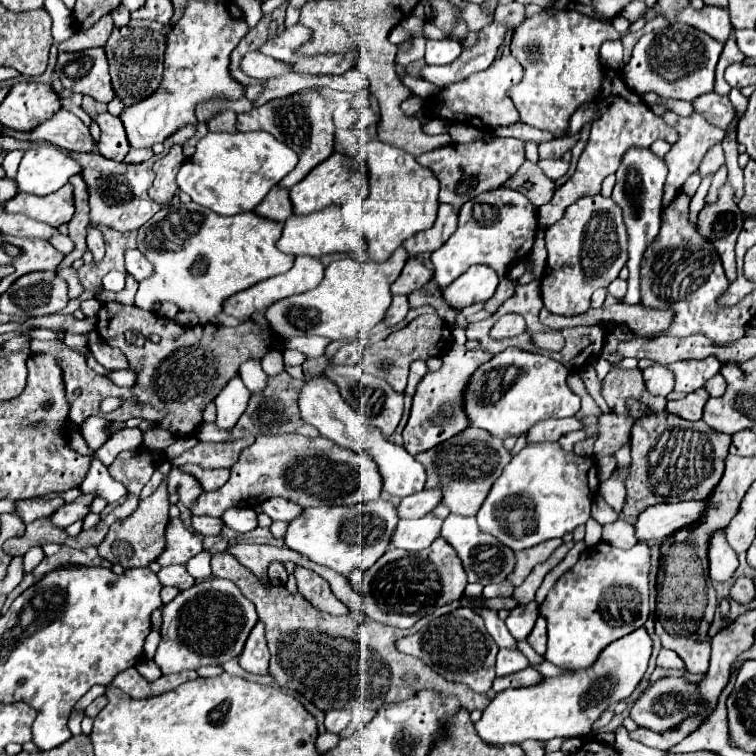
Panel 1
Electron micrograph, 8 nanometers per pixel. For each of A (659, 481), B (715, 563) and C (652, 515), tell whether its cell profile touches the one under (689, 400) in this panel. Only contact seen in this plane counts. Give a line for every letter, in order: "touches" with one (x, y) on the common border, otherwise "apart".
A: touches (680, 416)
B: apart
C: apart

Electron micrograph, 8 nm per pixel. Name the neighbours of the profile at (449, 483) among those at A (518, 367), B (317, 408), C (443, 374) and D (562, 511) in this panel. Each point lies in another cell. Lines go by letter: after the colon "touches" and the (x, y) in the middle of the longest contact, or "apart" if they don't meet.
A: touches (486, 430)
B: touches (422, 466)
C: touches (441, 442)
D: touches (491, 486)

